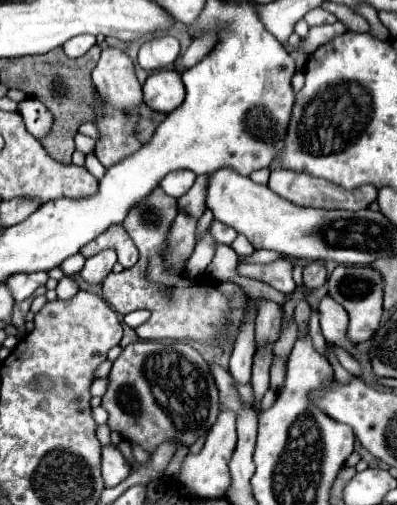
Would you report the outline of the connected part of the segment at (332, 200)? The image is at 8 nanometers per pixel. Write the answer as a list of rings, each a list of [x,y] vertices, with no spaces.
[[[276,169],[270,173],[270,181],[268,187],[284,197],[290,203],[302,205],[302,207],[320,207],[320,209],[346,209],[346,211],[358,211],[358,209],[366,209],[372,201],[376,201],[376,187],[372,185],[364,185],[358,189],[342,189],[340,185],[334,185],[326,179],[320,177],[312,177],[308,173],[298,173],[298,171],[286,171],[286,169]]]

